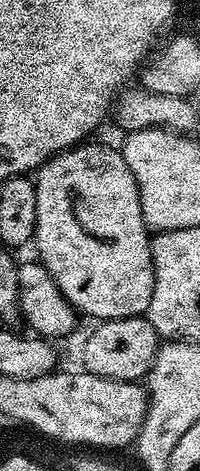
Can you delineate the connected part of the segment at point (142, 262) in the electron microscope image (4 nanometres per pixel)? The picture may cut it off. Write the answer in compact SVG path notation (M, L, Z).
M85 140L61 154L49 158L35 171L34 181L38 196L38 220L34 247L39 261L58 284L62 296L77 315L92 320L109 318L139 318L147 315L150 296L154 292L152 243L150 231L142 216L142 200L134 172L126 164L123 153L96 140Z

